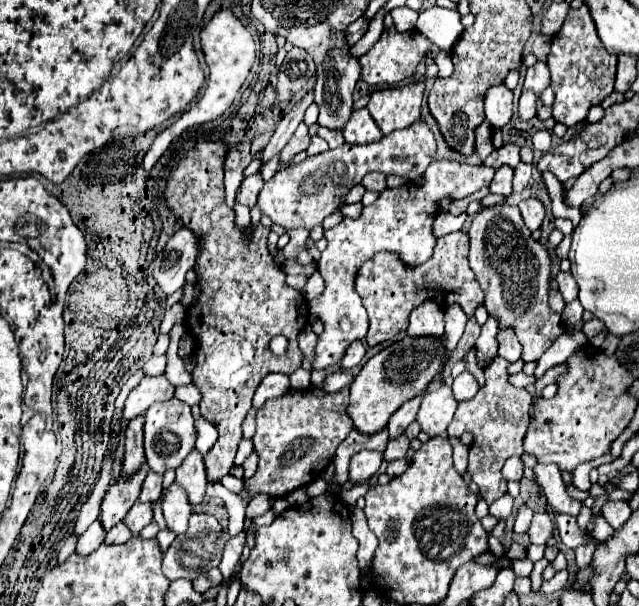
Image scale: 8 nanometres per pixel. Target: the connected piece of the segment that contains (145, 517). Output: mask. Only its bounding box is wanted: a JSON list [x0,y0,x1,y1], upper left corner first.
[124,502,154,534]

